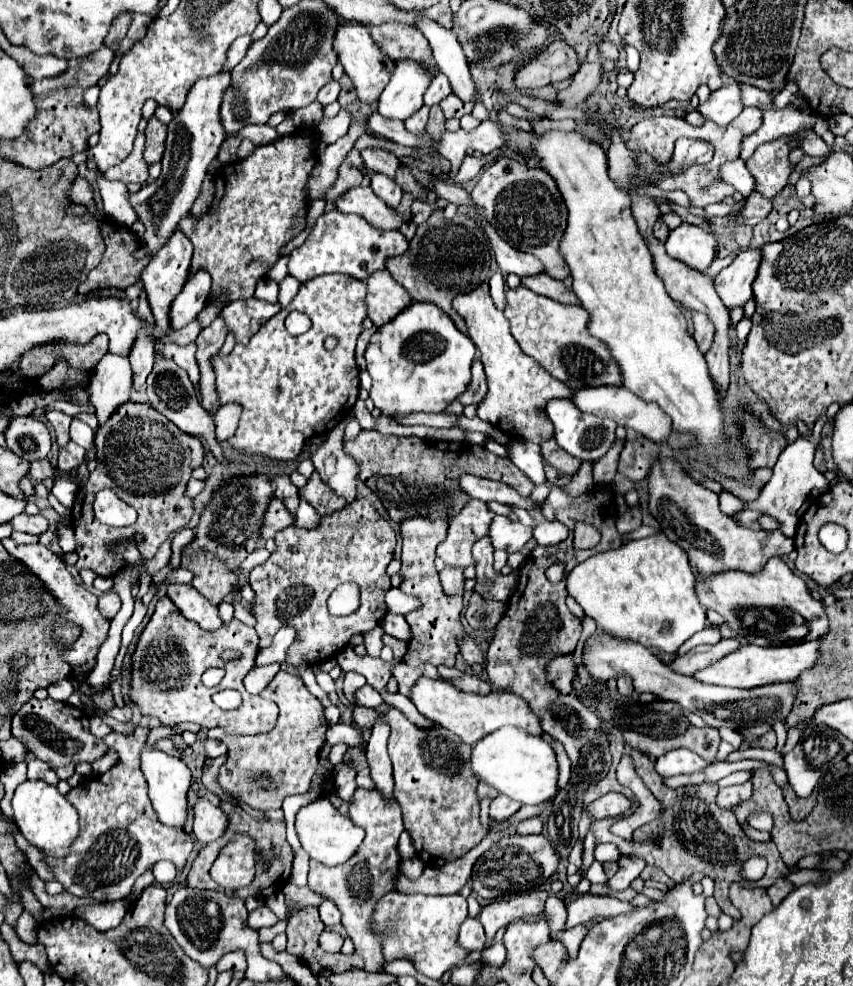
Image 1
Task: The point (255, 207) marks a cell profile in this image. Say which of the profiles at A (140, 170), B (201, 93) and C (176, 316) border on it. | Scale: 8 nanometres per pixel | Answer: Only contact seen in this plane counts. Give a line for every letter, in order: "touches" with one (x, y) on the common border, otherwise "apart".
A: apart
B: touches (181, 219)
C: touches (210, 280)

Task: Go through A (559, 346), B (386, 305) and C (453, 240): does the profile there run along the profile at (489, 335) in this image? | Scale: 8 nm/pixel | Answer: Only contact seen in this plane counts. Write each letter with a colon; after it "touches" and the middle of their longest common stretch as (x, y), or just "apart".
A: touches (529, 355)
B: apart
C: touches (459, 313)

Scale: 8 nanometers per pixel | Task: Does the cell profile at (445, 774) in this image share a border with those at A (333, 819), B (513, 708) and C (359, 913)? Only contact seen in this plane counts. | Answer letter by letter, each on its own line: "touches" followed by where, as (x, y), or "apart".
A: apart
B: touches (454, 734)
C: touches (401, 812)

